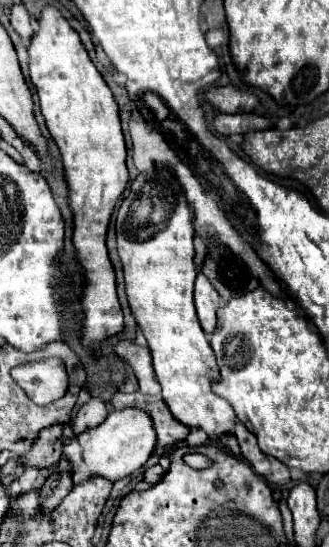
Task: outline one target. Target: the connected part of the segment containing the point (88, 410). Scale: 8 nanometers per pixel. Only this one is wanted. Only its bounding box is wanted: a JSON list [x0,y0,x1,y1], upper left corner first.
[72,397,108,435]

